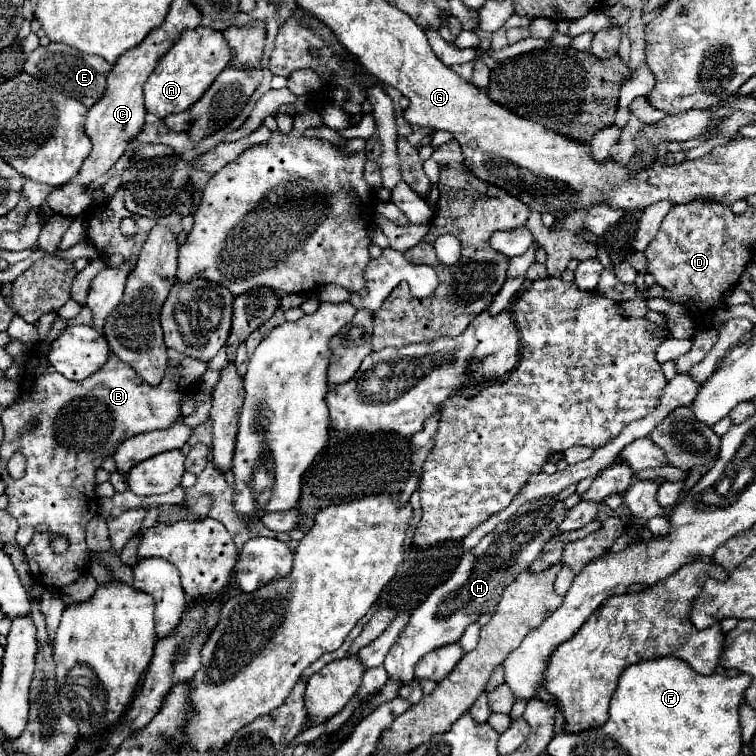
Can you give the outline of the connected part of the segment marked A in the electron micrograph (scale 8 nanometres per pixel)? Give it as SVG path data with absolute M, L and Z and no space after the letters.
M200 26L196 30L184 30L180 40L160 58L156 70L144 84L146 112L164 120L164 116L188 110L210 88L216 76L228 66L230 56L232 52L220 30L208 26Z

